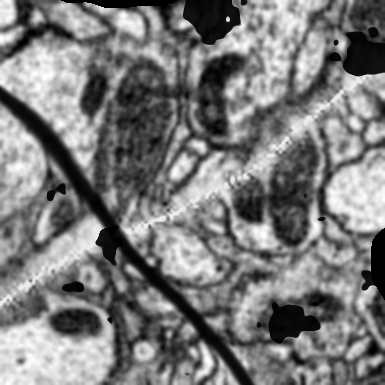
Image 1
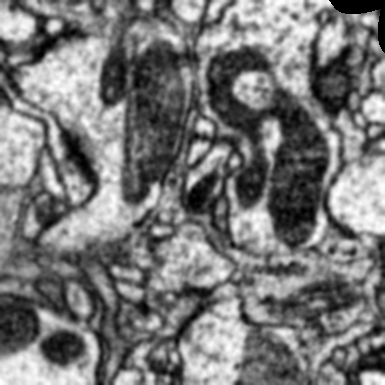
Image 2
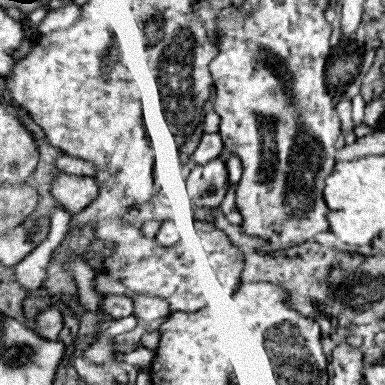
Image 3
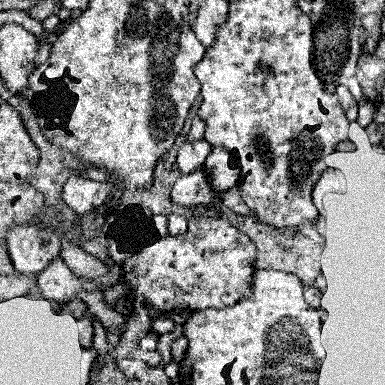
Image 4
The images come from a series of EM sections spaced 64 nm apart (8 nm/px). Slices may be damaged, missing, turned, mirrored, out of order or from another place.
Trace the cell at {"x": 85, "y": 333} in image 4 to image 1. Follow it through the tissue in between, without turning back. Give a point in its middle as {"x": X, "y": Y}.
{"x": 90, "y": 278}

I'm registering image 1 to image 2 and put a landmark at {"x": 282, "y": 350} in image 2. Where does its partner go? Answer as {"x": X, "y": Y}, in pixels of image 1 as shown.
{"x": 283, "y": 362}

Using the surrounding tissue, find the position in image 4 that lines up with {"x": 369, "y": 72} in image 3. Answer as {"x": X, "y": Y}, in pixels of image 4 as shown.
{"x": 356, "y": 61}

